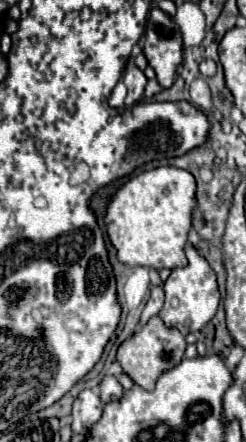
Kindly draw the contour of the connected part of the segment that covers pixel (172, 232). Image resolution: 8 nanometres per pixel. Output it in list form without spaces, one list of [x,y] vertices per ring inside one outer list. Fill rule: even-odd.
[[[156,167],[152,171],[144,171],[122,185],[112,197],[104,223],[112,245],[118,251],[118,259],[124,265],[144,265],[154,269],[176,269],[186,265],[184,247],[188,241],[188,233],[192,229],[192,213],[196,209],[196,179],[190,171],[178,167]]]

